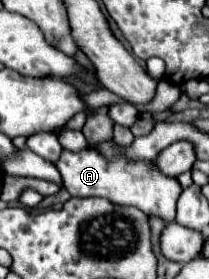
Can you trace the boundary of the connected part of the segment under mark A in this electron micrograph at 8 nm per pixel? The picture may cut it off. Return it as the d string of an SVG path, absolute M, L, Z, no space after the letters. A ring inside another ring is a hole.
M83 149L79 153L63 151L55 167L59 169L63 177L63 187L69 191L71 197L105 197L113 205L137 207L149 217L159 217L165 223L175 221L175 203L183 187L177 179L157 173L153 161L105 161L99 151Z

